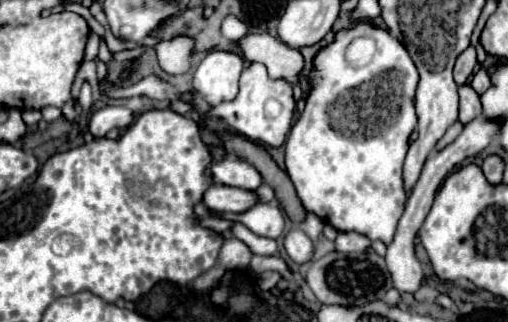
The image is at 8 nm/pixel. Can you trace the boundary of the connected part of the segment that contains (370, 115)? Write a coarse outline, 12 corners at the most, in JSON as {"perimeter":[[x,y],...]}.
{"perimeter":[[369,23],[313,59],[285,143],[305,211],[393,241],[417,125]]}

